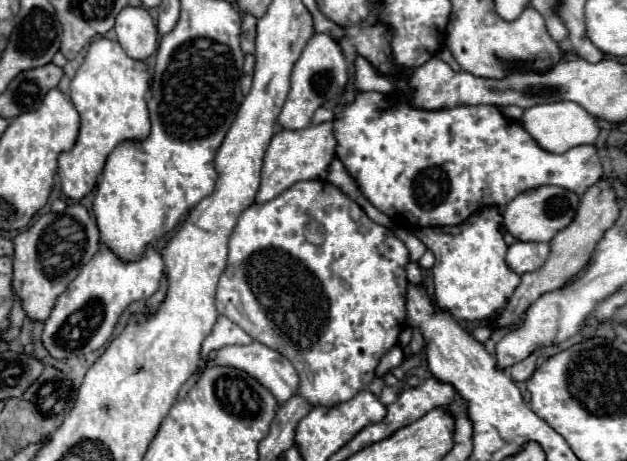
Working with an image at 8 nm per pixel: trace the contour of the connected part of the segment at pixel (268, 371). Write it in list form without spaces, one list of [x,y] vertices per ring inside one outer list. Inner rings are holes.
[[[250,342],[250,344],[244,344],[244,346],[224,346],[218,350],[218,356],[214,362],[210,362],[208,366],[234,366],[238,370],[246,370],[252,378],[258,378],[258,382],[262,382],[262,386],[266,386],[274,396],[276,400],[282,404],[286,402],[288,398],[292,398],[298,390],[298,374],[294,370],[294,366],[290,364],[290,360],[286,356],[282,356],[280,352],[268,348],[266,344],[262,342]]]

